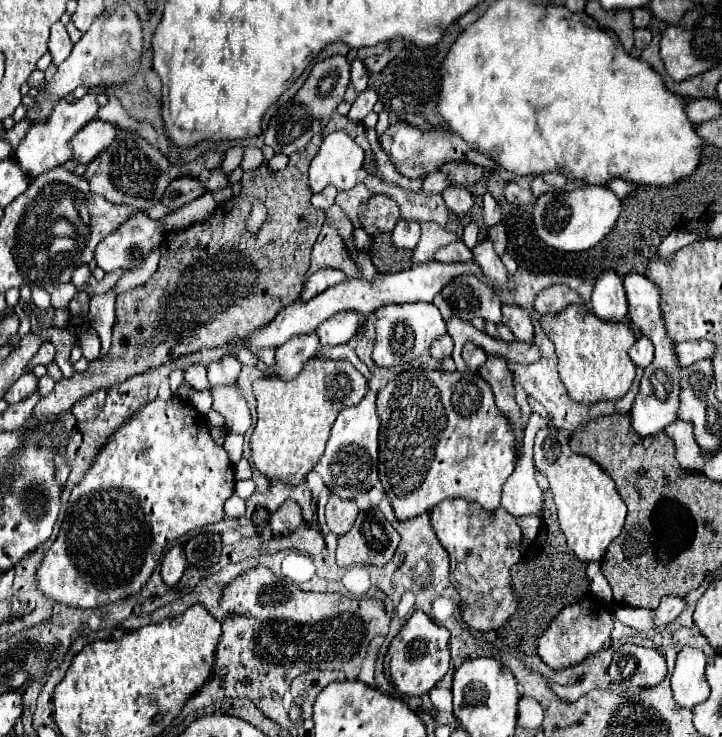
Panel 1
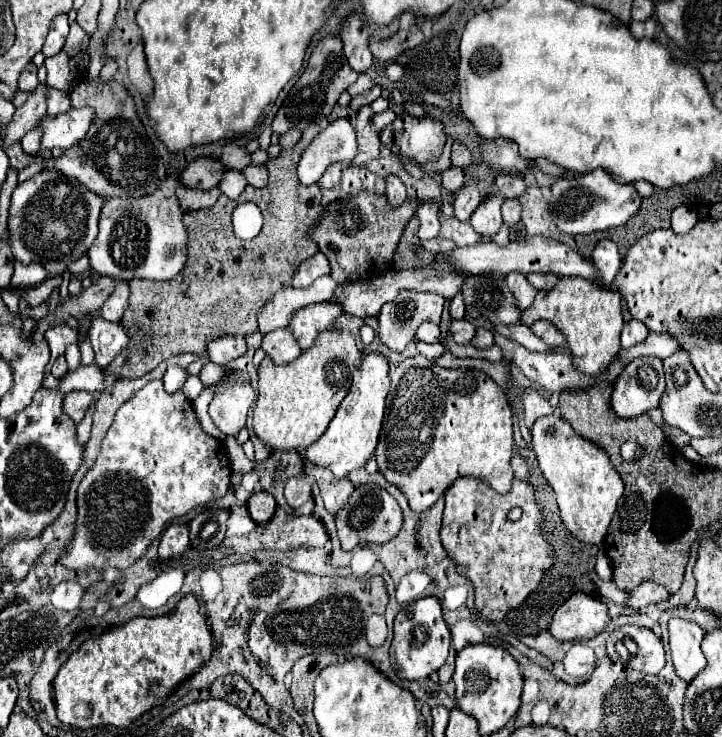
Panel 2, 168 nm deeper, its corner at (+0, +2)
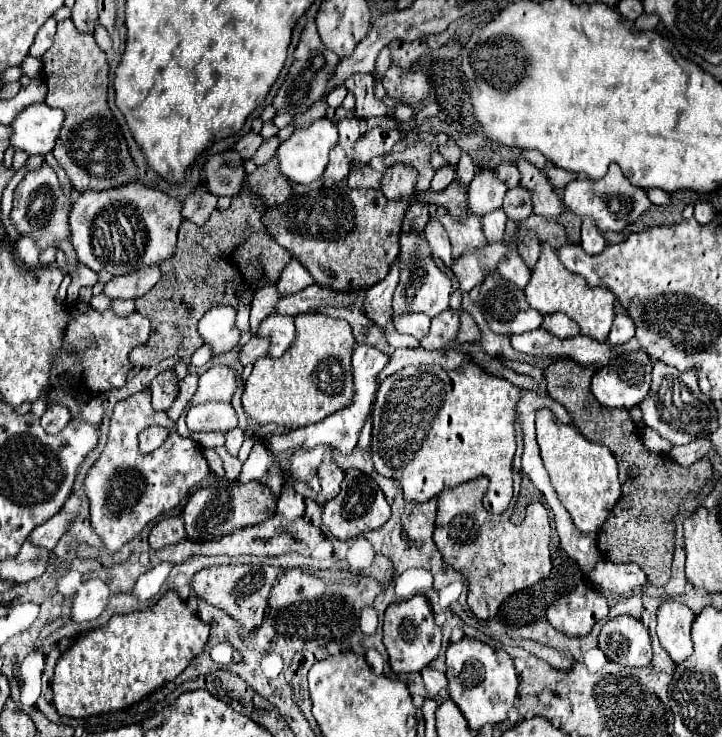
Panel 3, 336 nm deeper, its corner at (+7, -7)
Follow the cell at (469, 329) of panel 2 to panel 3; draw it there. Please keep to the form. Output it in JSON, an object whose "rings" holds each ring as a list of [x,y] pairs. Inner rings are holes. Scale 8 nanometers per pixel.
{"rings":[[[443,311],[441,315],[431,319],[431,331],[429,331],[429,345],[441,347],[445,343],[451,343],[457,339],[457,327],[459,327],[459,313],[457,311]]]}

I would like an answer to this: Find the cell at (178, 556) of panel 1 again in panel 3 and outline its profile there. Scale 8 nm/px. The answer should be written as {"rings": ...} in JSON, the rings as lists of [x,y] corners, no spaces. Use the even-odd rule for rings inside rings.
{"rings":[[[167,517],[161,519],[149,533],[149,545],[151,549],[159,551],[169,545],[177,545],[185,539],[185,529],[181,517]]]}

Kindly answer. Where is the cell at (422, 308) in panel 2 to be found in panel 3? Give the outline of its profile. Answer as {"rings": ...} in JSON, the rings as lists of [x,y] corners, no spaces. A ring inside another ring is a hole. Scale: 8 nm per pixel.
{"rings":[[[411,231],[401,235],[401,279],[393,295],[393,317],[397,317],[397,313],[425,313],[429,317],[437,317],[437,313],[449,309],[449,295],[451,279],[433,263],[433,255],[423,233]]]}

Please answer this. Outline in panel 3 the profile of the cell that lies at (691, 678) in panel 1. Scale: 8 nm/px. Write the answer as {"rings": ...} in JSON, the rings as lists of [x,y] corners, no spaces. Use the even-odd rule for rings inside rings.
{"rings":[[[669,599],[657,609],[657,637],[675,665],[689,659],[693,653],[691,625],[693,613],[679,601]]]}

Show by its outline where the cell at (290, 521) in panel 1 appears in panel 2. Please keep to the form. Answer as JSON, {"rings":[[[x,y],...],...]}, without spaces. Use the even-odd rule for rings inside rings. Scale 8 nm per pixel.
{"rings":[[[304,470],[300,476],[294,476],[286,482],[286,488],[284,488],[284,496],[288,500],[288,504],[296,510],[300,508],[310,496],[312,496],[312,478],[310,474]]]}

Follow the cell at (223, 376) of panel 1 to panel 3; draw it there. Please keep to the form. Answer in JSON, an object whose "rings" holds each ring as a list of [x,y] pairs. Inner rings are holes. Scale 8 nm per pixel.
{"rings":[[[215,305],[201,317],[197,331],[203,343],[211,347],[213,357],[233,351],[235,345],[239,343],[235,313],[237,311],[231,305]]]}

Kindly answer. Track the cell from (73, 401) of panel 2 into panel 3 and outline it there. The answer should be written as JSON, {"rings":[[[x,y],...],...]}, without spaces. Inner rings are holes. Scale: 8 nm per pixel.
{"rings":[[[53,403],[53,405],[45,411],[45,415],[41,417],[41,425],[43,425],[43,429],[45,429],[47,433],[55,435],[55,433],[59,433],[59,431],[67,425],[69,419],[71,419],[69,409],[67,409],[65,405],[61,405],[61,403]]]}

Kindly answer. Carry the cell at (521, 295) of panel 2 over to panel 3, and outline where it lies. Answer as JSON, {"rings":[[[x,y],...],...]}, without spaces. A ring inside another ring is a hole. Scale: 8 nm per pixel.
{"rings":[[[509,253],[501,263],[499,263],[499,275],[511,283],[517,285],[517,289],[525,289],[525,285],[529,283],[531,271],[527,269],[527,265],[523,263],[523,259],[519,257],[519,253]]]}

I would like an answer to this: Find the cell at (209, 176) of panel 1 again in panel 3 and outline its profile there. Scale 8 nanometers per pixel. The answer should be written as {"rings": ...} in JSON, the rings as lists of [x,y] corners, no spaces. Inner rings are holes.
{"rings":[[[249,131],[245,137],[241,137],[239,141],[237,141],[237,145],[235,145],[235,149],[237,149],[237,153],[241,155],[241,159],[251,159],[253,155],[255,155],[255,151],[259,149],[259,145],[263,143],[263,139],[261,139],[261,135],[257,135],[257,133],[253,133],[253,131]]]}

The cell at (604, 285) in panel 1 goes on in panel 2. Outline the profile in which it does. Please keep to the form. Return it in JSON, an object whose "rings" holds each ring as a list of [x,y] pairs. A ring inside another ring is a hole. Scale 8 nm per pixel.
{"rings":[[[602,238],[592,252],[592,260],[594,260],[594,264],[602,276],[598,282],[602,286],[608,286],[614,280],[616,272],[620,270],[620,254],[618,254],[616,244],[608,238]]]}

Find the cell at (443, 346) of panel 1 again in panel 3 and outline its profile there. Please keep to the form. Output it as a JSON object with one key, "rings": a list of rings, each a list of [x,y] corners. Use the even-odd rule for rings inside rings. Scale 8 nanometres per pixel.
{"rings":[[[409,313],[409,315],[403,315],[395,321],[395,329],[399,333],[407,333],[407,335],[413,335],[415,339],[423,339],[425,333],[429,333],[429,317],[423,315],[423,313]]]}

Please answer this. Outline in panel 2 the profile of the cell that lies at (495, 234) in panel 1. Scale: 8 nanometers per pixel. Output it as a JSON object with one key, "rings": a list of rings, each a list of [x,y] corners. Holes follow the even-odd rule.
{"rings":[[[510,198],[502,204],[502,218],[508,226],[514,226],[520,220],[520,214],[522,214],[522,206],[518,198]]]}

